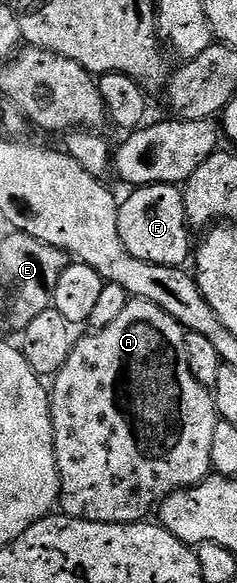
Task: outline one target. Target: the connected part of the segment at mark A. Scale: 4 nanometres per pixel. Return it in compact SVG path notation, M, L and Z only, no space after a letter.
M130 298L129 304L103 329L88 333L76 340L73 352L67 357L64 365L57 370L57 374L51 379L51 394L49 396L49 416L53 426L53 448L55 449L55 461L57 472L61 482L61 494L59 507L64 514L72 519L82 519L92 523L139 523L150 518L155 508L166 497L176 491L182 491L185 487L193 487L205 479L210 478L213 466L211 465L211 437L215 437L215 429L219 422L219 416L213 405L212 394L202 387L188 368L187 357L184 353L184 337L186 330L181 324L176 323L172 317L159 305L155 305L146 299Z

